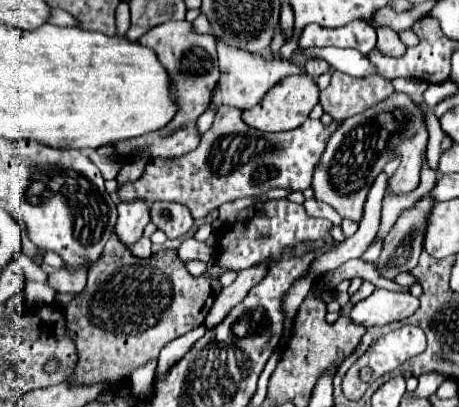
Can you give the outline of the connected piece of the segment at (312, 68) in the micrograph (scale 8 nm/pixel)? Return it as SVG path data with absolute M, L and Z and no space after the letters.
M309 59L305 63L305 69L307 69L307 75L311 77L319 77L321 73L325 73L329 69L329 63L323 61L323 59Z

